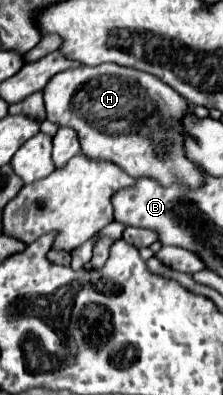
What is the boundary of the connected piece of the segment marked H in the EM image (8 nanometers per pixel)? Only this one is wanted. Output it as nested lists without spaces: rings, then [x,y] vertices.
[[[118,64],[78,66],[50,78],[42,92],[46,118],[58,128],[74,128],[86,158],[112,162],[132,178],[148,176],[164,186],[176,180],[192,186],[192,178],[202,178],[182,148],[180,120],[188,114],[186,100],[156,76]]]

